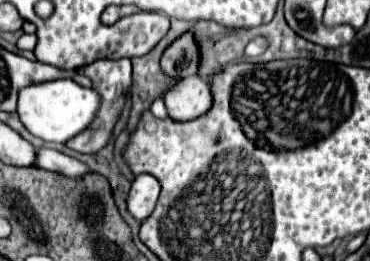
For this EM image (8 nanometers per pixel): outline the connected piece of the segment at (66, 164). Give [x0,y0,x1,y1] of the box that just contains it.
[36,148,90,176]

